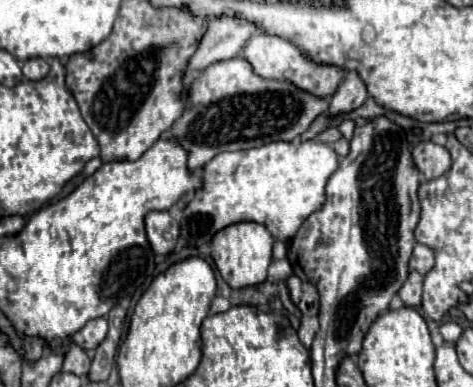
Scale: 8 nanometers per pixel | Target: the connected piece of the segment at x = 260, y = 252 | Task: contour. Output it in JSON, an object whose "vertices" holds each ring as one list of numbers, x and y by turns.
{"vertices":[[257,222,231,224,217,232,211,240,211,256,215,260,215,266,231,288,243,288,263,282,267,278,267,268,271,264,271,248,273,236,263,224]]}

